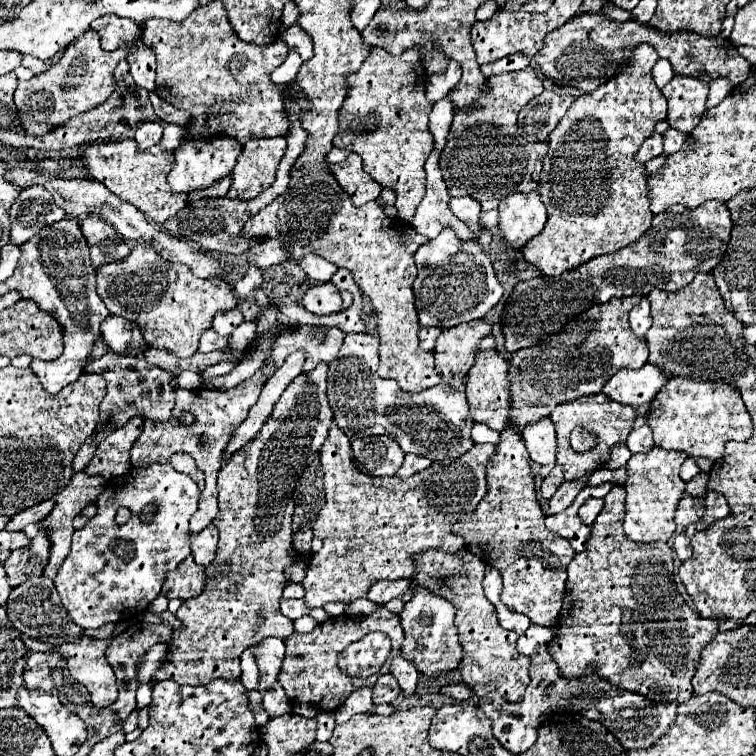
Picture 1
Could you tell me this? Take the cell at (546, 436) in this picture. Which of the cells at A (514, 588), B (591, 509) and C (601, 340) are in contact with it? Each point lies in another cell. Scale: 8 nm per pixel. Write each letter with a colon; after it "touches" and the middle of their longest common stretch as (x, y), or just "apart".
A: touches (525, 446)
B: apart
C: touches (535, 422)

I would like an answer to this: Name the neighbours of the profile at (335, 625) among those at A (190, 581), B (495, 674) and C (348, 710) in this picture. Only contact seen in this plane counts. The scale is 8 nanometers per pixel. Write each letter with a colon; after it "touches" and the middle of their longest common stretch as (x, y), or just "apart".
A: apart
B: touches (389, 611)
C: touches (352, 693)

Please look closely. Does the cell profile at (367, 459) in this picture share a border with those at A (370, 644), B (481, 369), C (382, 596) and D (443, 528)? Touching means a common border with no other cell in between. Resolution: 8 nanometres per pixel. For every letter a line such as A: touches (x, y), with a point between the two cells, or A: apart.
A: apart
B: apart
C: apart
D: touches (363, 471)

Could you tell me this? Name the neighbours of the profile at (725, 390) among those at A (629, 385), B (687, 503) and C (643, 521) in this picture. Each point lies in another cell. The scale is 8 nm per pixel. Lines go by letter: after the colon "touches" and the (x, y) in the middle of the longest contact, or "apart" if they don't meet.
A: touches (661, 387)
B: apart
C: touches (672, 450)

